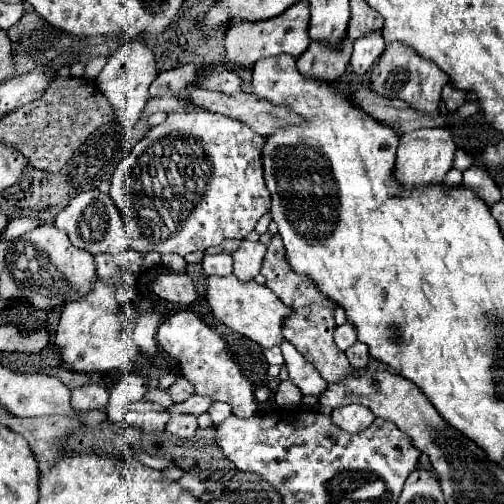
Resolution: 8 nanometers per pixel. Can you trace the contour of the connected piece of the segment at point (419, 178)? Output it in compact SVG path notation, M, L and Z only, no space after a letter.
M421 129L419 133L403 133L401 145L397 149L397 169L395 175L405 187L421 187L437 183L453 167L457 145L449 129Z

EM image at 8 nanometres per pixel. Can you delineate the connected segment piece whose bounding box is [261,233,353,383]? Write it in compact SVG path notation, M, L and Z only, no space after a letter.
M275 233L269 247L267 247L267 255L261 267L261 275L267 279L265 285L287 305L291 307L293 315L289 315L283 321L283 337L295 345L295 349L315 365L315 369L321 373L321 377L329 383L333 381L341 381L345 375L349 375L353 369L345 357L343 351L339 351L339 347L335 347L333 341L333 333L335 333L335 309L337 303L327 299L315 285L311 285L311 279L307 279L307 275L299 275L297 271L293 271L293 267L287 263L287 253L281 241L281 235Z

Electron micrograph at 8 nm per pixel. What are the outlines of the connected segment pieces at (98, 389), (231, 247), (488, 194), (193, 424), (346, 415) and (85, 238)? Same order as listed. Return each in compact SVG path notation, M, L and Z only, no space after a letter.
M87 383L71 391L71 407L77 411L101 409L107 405L107 399L109 399L109 389L97 383Z
M225 239L223 243L219 243L219 245L215 245L215 247L209 247L207 249L207 253L233 253L233 251L237 251L237 247L239 247L239 241L237 239Z
M479 161L471 165L467 171L463 171L463 185L477 191L477 195L487 205L493 205L501 199L499 187L495 187L495 181L491 179L491 175L487 175L487 167L483 167L483 163Z
M171 415L167 423L167 431L177 437L193 437L197 431L197 417L195 415Z
M363 405L337 407L337 409L333 409L331 417L333 417L333 423L339 425L341 429L345 429L347 433L363 431L365 427L369 427L375 421L375 415L371 415L371 409L363 407Z
M97 189L83 191L77 197L73 197L69 201L69 205L63 211L59 211L59 215L55 219L55 227L67 231L71 243L89 253L117 255L117 253L129 249L129 239L123 229L119 207L115 207L115 201L109 195L105 195Z

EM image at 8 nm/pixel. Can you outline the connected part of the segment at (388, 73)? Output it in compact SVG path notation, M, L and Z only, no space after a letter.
M391 43L383 51L379 63L373 69L371 75L371 89L377 91L383 97L389 99L403 99L415 109L421 109L429 115L435 115L439 111L441 101L441 89L449 83L449 75L441 71L435 63L429 59L423 59L415 49L403 45L403 43Z

